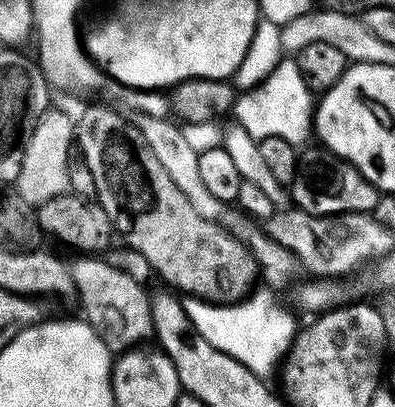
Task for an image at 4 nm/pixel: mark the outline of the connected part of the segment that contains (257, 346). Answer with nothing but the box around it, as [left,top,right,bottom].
[182,296,296,378]

